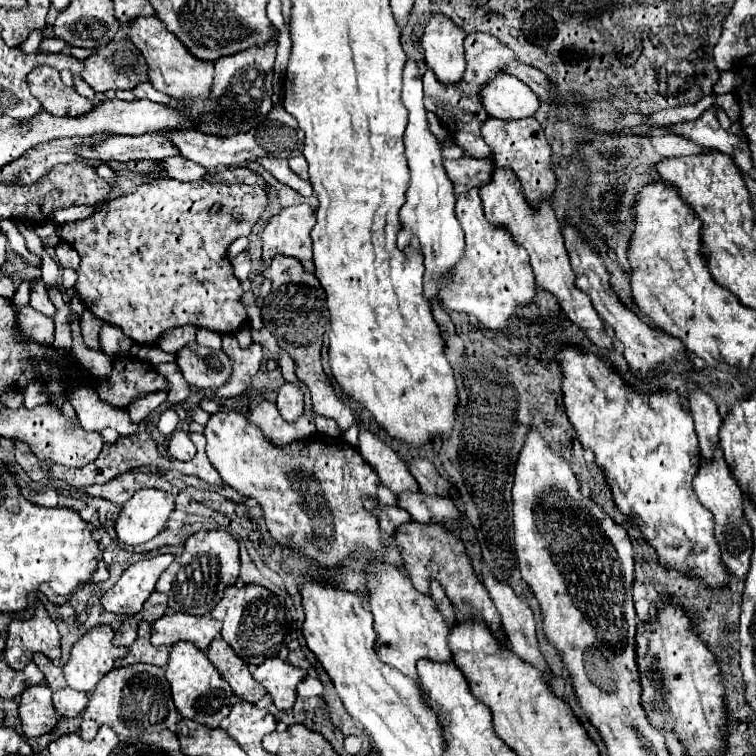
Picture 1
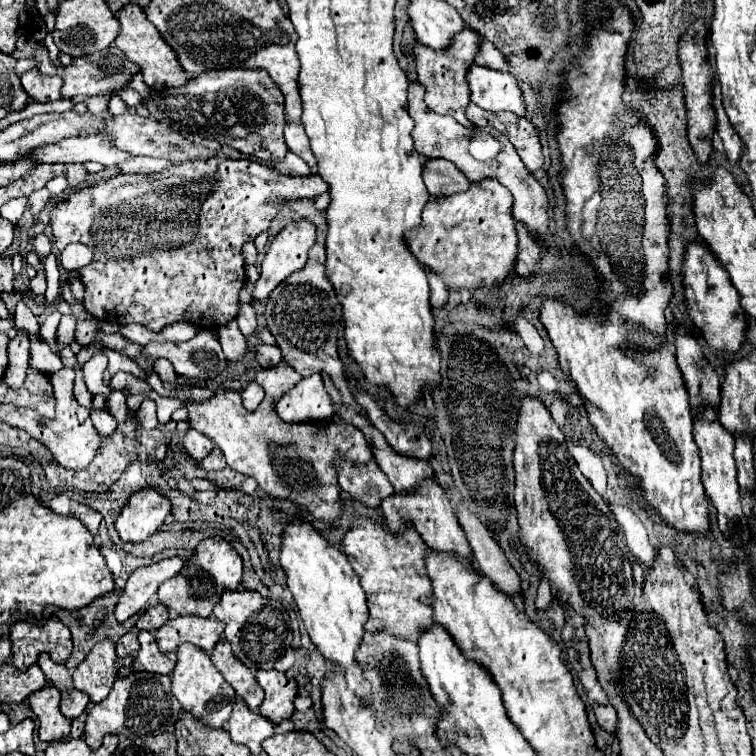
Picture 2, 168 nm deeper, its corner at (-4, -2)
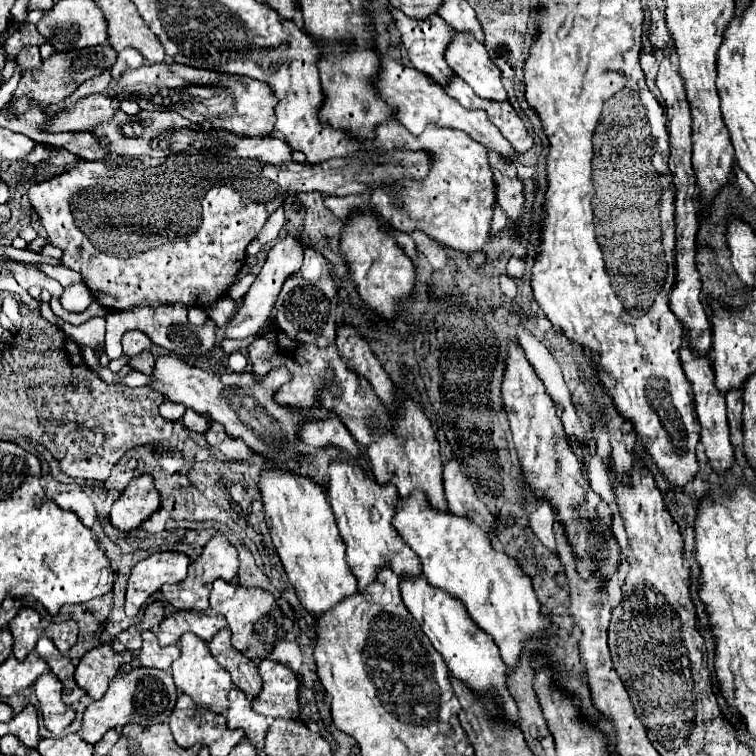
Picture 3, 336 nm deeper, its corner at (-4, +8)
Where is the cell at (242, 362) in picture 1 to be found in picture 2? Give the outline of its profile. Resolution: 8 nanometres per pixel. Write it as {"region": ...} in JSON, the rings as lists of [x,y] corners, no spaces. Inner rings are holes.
{"region":[[[230,320],[230,324],[224,324],[222,328],[216,328],[224,356],[228,360],[240,360],[246,354],[246,338],[242,336],[236,320]]]}

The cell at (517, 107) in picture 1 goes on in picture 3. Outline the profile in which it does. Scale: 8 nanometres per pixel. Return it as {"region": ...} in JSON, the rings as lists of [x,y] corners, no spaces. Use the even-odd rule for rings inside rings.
{"region":[[[456,32],[446,48],[446,62],[480,98],[496,102],[508,100],[500,68],[488,56],[484,44],[476,42],[470,34]]]}

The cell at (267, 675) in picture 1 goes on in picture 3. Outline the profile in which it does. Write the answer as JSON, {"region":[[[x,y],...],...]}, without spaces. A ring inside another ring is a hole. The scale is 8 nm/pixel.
{"region":[[[262,660],[258,664],[258,672],[262,676],[262,692],[252,700],[254,712],[268,718],[298,718],[298,678],[296,674],[276,662]]]}

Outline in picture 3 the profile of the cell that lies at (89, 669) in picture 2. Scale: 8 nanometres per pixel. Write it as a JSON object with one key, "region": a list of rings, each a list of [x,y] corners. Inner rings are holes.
{"region":[[[102,644],[84,654],[80,664],[76,666],[74,678],[92,700],[100,700],[108,690],[108,682],[118,674],[120,664],[124,662],[126,656],[116,654],[110,644]]]}

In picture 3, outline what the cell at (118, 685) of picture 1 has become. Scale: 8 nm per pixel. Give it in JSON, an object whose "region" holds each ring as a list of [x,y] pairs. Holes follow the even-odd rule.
{"region":[[[134,668],[128,674],[118,674],[112,678],[108,692],[102,700],[92,702],[84,710],[82,720],[82,738],[90,744],[102,740],[102,736],[112,728],[122,728],[126,724],[142,724],[152,726],[156,722],[168,722],[178,700],[178,690],[172,682],[172,674],[168,670],[158,668]]]}

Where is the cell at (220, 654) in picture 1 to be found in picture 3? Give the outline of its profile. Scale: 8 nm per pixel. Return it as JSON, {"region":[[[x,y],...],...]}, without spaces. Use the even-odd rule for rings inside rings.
{"region":[[[228,628],[220,630],[208,646],[210,646],[210,652],[216,658],[216,662],[220,662],[220,666],[226,668],[228,674],[232,676],[234,686],[240,688],[248,698],[256,698],[262,688],[260,674],[258,674],[256,666],[252,664],[252,660],[248,660],[242,652],[232,648],[230,630]]]}

